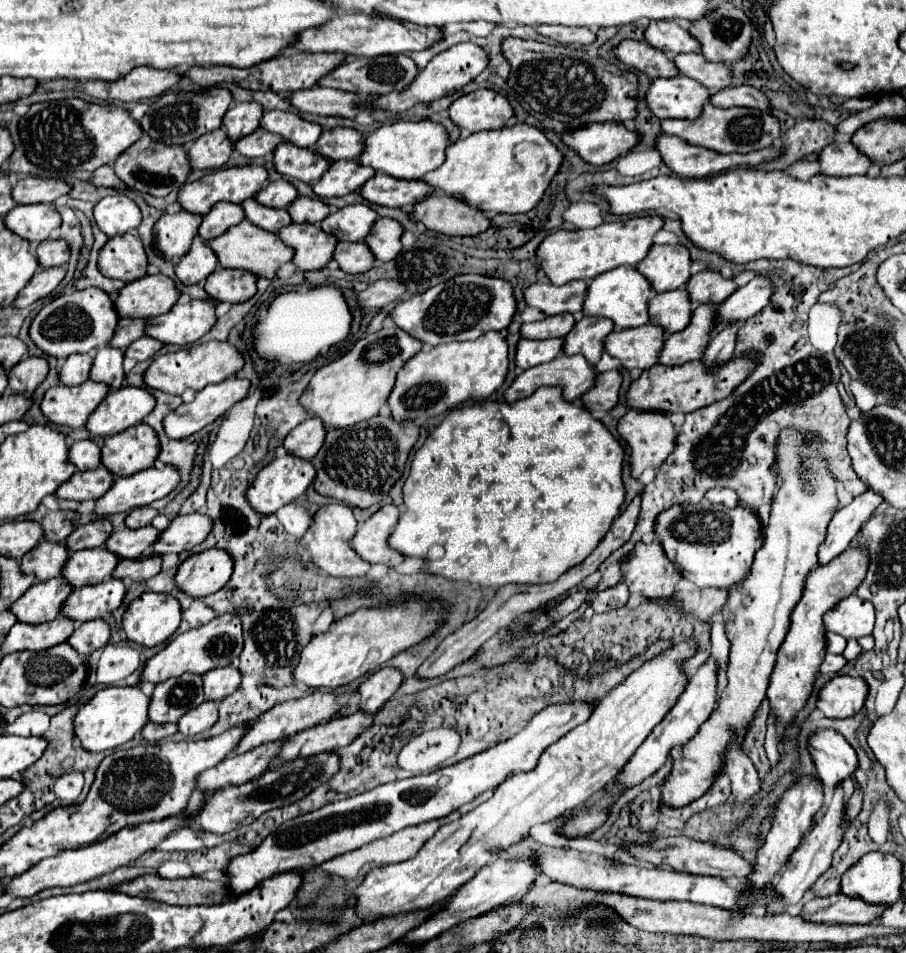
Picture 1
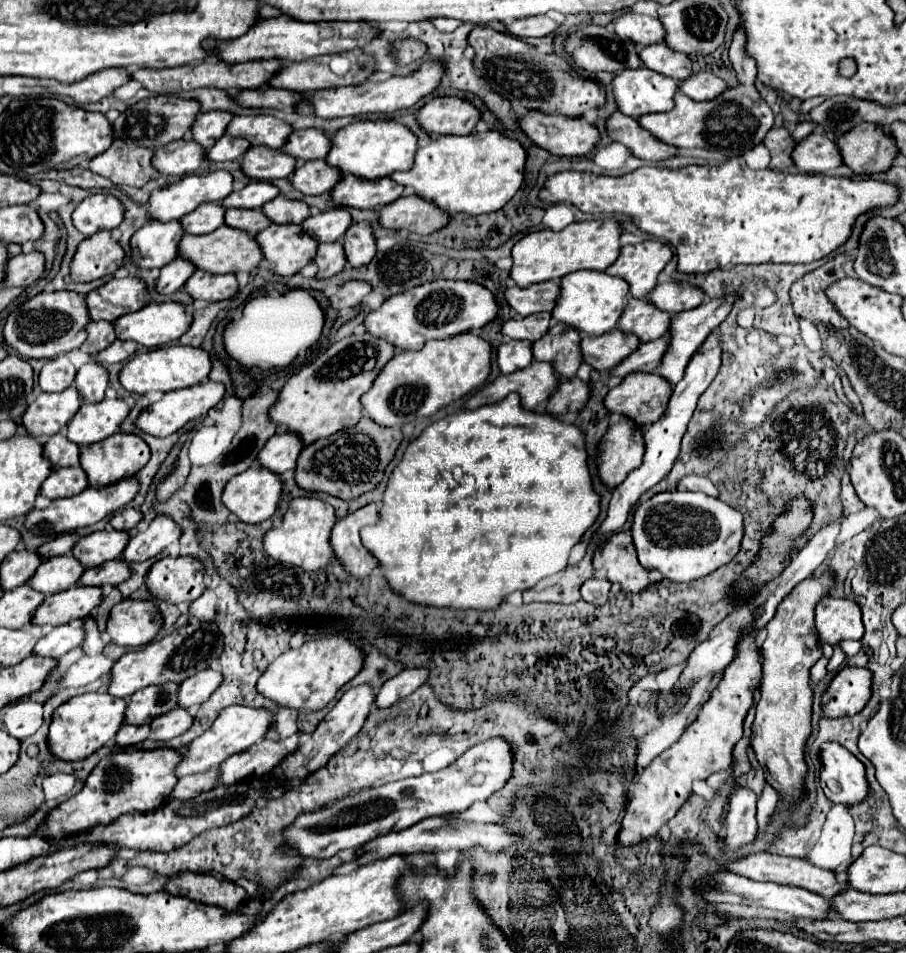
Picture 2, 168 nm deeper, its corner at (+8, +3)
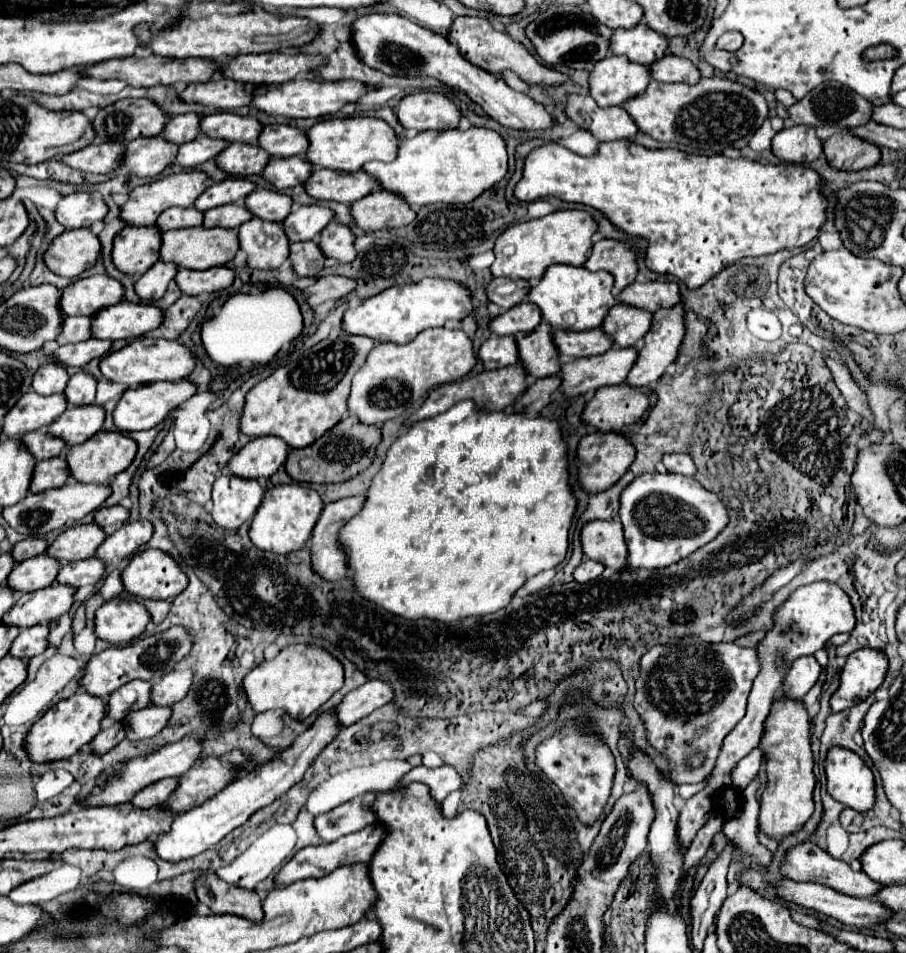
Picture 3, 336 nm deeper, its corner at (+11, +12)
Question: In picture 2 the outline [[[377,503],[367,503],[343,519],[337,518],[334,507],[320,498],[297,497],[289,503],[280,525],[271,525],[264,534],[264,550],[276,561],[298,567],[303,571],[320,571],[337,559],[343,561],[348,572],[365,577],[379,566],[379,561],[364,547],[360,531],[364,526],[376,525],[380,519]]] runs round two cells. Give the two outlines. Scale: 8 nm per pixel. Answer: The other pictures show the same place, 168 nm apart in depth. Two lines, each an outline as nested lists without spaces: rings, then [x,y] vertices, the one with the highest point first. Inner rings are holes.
[[[297,497],[293,501],[290,501],[289,509],[282,515],[281,520],[282,523],[280,525],[271,525],[269,530],[264,534],[264,550],[267,551],[270,557],[281,563],[295,566],[308,572],[323,570],[336,559],[330,536],[332,528],[335,527],[339,518],[337,518],[334,507],[330,503],[321,501],[317,497]]]
[[[367,503],[347,517],[339,519],[332,528],[330,541],[336,559],[343,561],[348,572],[355,577],[365,577],[379,566],[379,561],[364,547],[360,531],[364,526],[376,525],[380,519],[377,503]]]

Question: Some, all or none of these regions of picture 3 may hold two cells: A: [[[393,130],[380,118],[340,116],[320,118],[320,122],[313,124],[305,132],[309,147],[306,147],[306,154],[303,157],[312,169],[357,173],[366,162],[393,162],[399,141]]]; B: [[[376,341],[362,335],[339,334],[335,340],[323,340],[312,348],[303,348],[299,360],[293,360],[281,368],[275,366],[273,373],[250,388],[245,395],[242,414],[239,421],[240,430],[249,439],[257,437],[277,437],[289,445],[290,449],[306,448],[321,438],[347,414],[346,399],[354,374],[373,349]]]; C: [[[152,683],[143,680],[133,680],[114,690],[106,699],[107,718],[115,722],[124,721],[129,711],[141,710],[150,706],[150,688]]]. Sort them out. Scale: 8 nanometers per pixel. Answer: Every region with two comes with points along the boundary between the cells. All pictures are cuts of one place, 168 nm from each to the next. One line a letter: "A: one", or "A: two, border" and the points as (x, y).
A: one
B: one
C: one

